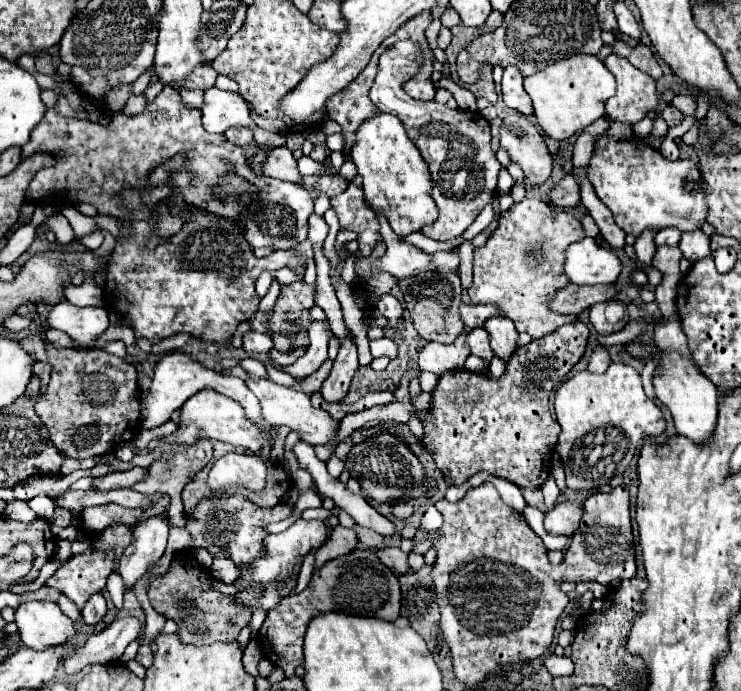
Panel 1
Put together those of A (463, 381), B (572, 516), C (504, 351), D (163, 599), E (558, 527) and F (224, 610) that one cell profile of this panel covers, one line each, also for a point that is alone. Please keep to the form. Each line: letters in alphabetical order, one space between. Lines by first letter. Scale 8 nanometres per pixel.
A
B E
C
D F

